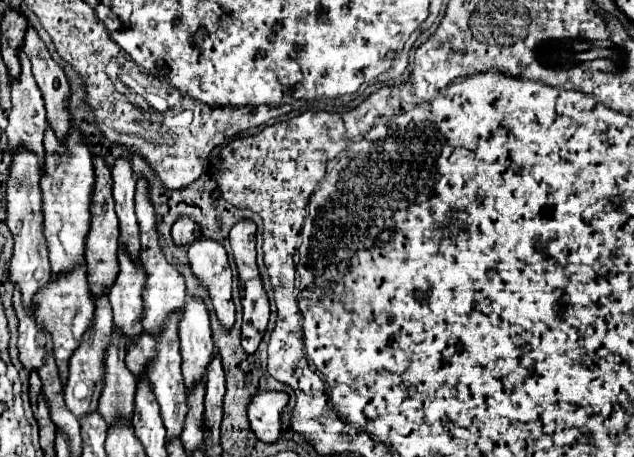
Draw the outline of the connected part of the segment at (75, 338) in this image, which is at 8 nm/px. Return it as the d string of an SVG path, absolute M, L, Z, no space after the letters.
M66 275L66 279L62 279L62 283L54 283L54 279L50 279L50 283L44 287L44 291L40 291L34 297L34 303L38 303L38 311L34 311L38 329L44 329L52 335L54 359L56 359L56 365L58 365L60 381L62 381L62 385L66 385L70 357L74 355L74 351L82 343L84 333L94 323L94 303L90 299L90 291L88 291L88 285L86 285L86 275Z

